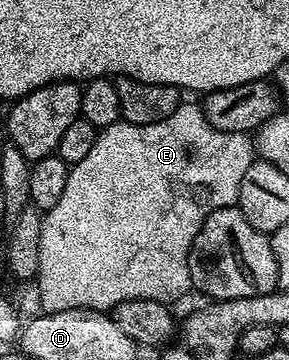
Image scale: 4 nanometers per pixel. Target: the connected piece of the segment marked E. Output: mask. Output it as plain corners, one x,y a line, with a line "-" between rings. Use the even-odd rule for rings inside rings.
182,104
167,116
167,120
159,120
159,124
143,124
136,126
124,120
104,127
98,133
97,139
91,147
91,152
79,163
70,165
67,184
63,187
63,196
55,208
44,211
42,217
42,231
39,239
39,264
35,284
37,294
41,297
42,311
54,314
64,310
99,310
112,311
120,302
146,298
156,302
173,304
176,298
184,296
191,290
189,281
189,253
193,247
195,236
199,236
199,228
203,228
203,220
211,216
219,208
237,206
239,184
243,184
243,176
247,168
255,160
255,142
249,134
232,134
223,132
212,126
201,111
200,105

